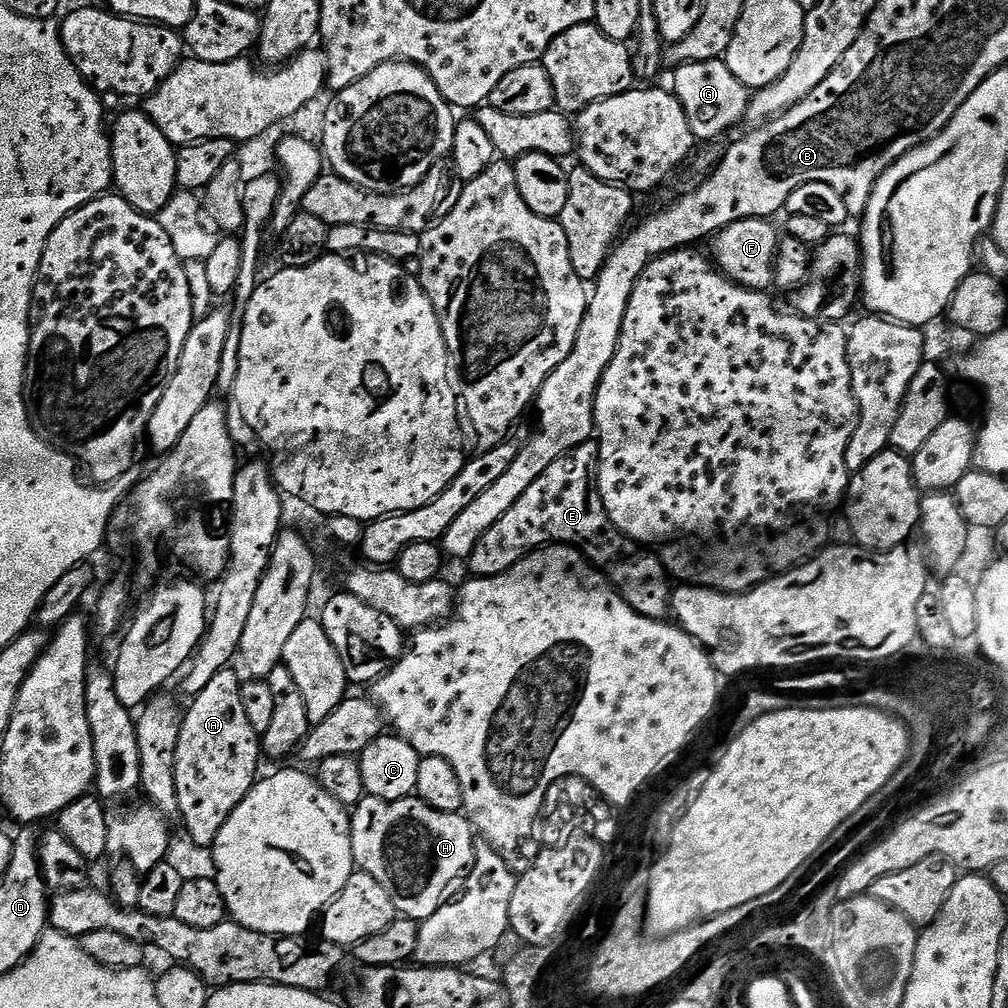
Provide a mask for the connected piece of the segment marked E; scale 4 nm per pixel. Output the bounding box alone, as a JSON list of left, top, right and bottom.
[466,442,670,620]

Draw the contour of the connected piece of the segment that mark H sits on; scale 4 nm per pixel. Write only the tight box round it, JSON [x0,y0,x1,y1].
[350,798,477,922]

